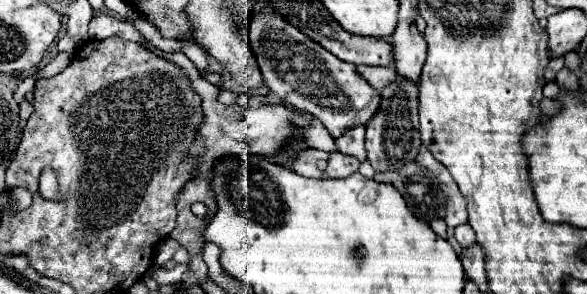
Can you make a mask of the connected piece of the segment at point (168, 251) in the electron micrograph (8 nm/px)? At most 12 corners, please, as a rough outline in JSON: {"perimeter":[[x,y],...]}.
{"perimeter":[[166,237],[156,253],[156,265],[164,265],[176,249],[178,241]]}

